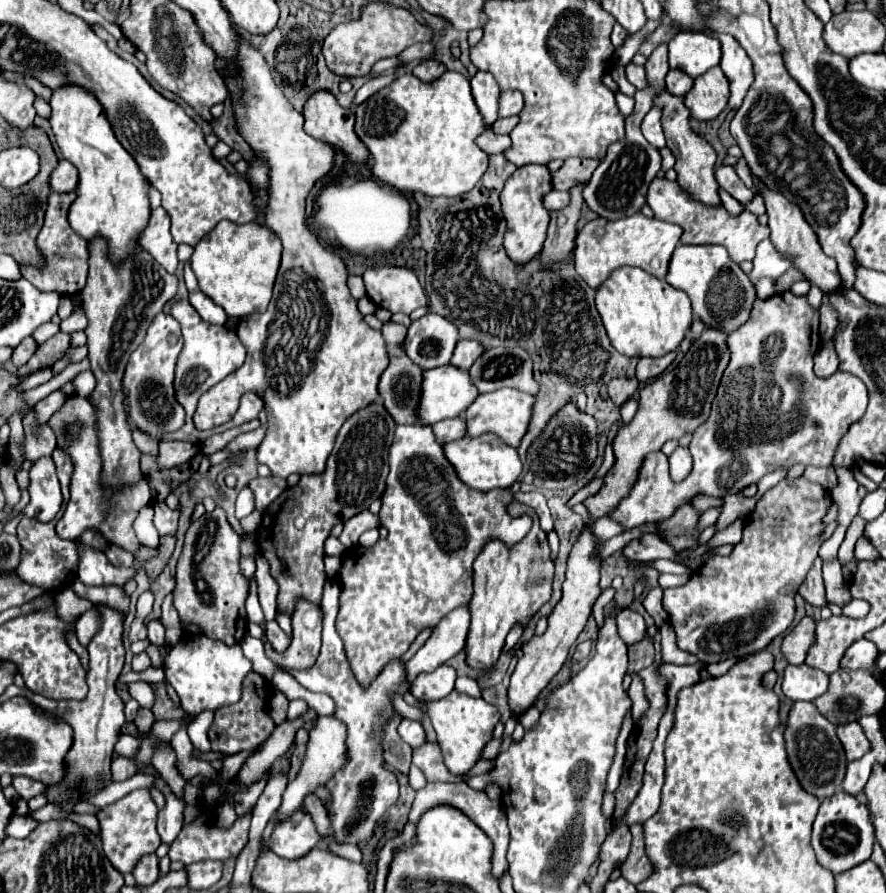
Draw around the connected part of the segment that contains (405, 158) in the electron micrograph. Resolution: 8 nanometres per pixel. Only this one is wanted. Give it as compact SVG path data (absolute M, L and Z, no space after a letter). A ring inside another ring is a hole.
M446 71L442 77L430 83L420 81L412 73L406 73L402 77L396 77L390 87L374 93L366 103L356 107L356 135L368 147L374 159L374 175L400 191L404 183L406 193L420 191L430 197L462 195L478 183L488 167L488 155L476 147L474 139L484 131L484 127L486 123L482 121L470 93L470 81L456 71Z

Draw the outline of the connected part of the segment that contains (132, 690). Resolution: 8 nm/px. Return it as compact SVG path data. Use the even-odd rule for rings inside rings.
M133 682L127 684L128 692L140 705L140 707L151 709L154 704L154 693L146 682Z

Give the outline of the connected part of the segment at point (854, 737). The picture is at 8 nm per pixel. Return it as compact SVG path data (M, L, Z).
M848 723L848 725L840 725L838 727L838 739L842 741L842 747L846 751L846 759L860 759L868 749L870 743L866 739L866 735L860 731L858 723Z

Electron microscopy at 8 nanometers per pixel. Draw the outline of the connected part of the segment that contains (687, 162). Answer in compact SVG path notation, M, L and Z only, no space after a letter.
M662 89L656 95L656 99L654 99L654 107L662 107L662 127L664 127L664 135L666 135L666 141L668 141L668 149L676 157L676 165L674 165L674 169L678 173L676 183L692 199L696 199L696 201L700 201L704 205L710 205L710 207L718 207L722 201L720 201L720 193L718 193L718 183L714 179L716 153L714 153L714 149L702 137L698 137L690 129L690 125L688 125L690 113L686 111L684 97L676 97L676 95L668 93L666 89Z

